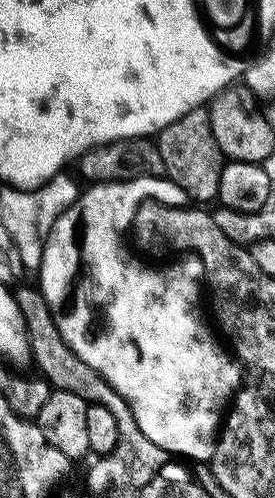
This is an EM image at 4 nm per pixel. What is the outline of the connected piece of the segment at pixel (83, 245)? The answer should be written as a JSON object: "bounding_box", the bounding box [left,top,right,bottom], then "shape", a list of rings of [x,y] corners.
{"bounding_box":[38,176,242,464],"shape":[[[166,176],[163,178],[131,178],[125,182],[97,182],[81,189],[74,204],[70,208],[66,208],[66,212],[62,212],[62,216],[58,216],[58,220],[52,225],[52,231],[49,232],[48,238],[44,242],[44,255],[38,267],[38,275],[40,274],[38,288],[47,300],[48,307],[58,324],[58,330],[62,332],[68,346],[75,351],[79,358],[86,360],[86,364],[90,364],[90,368],[94,368],[94,372],[103,376],[116,389],[118,396],[122,396],[122,400],[126,400],[126,404],[130,404],[130,412],[134,412],[134,420],[138,420],[138,428],[142,428],[142,432],[146,432],[149,440],[154,440],[154,444],[158,444],[158,448],[165,450],[169,456],[181,454],[184,458],[193,458],[196,462],[208,464],[211,463],[216,451],[216,440],[222,429],[222,419],[240,388],[242,367],[223,345],[220,347],[216,343],[217,335],[211,329],[208,331],[204,327],[204,318],[200,315],[200,290],[202,294],[202,279],[204,277],[202,260],[195,256],[184,256],[181,257],[184,258],[181,262],[172,262],[169,266],[164,266],[152,274],[151,268],[142,259],[135,258],[128,251],[128,246],[124,243],[124,234],[126,238],[134,220],[134,212],[138,212],[142,203],[153,200],[160,201],[164,206],[182,207],[187,207],[190,202],[188,193],[182,188],[178,188],[178,184],[174,184]]]}

